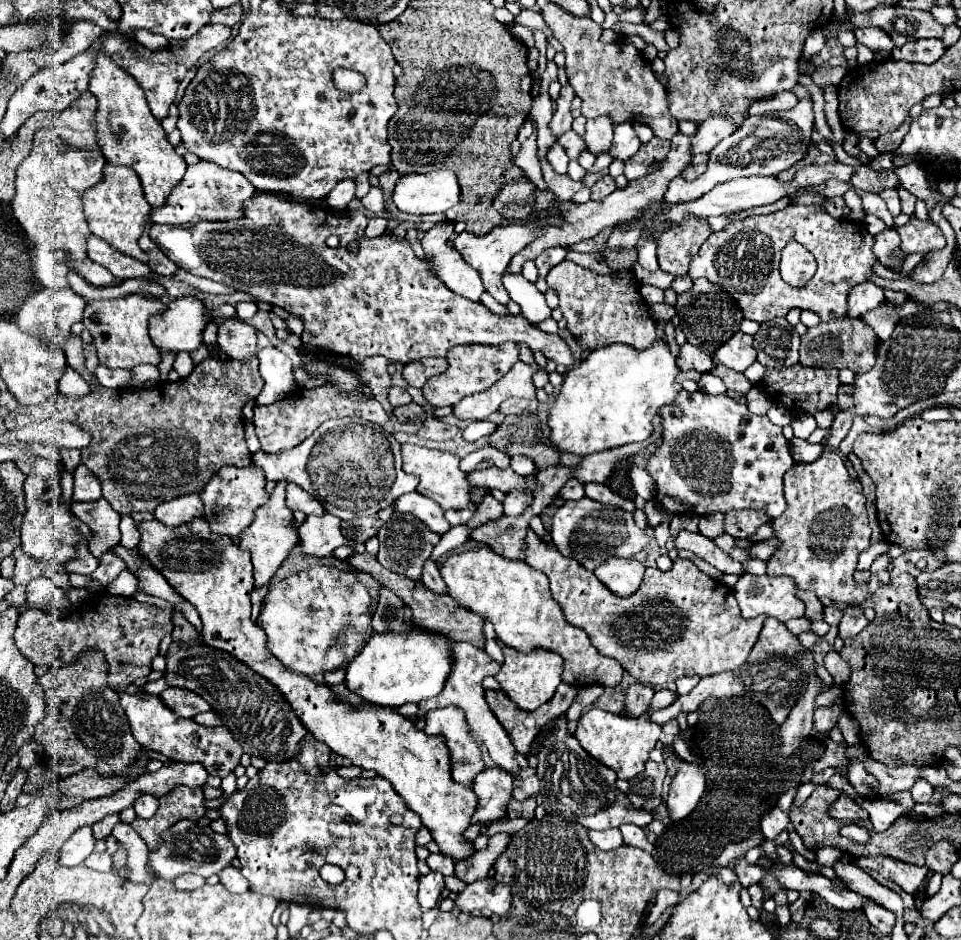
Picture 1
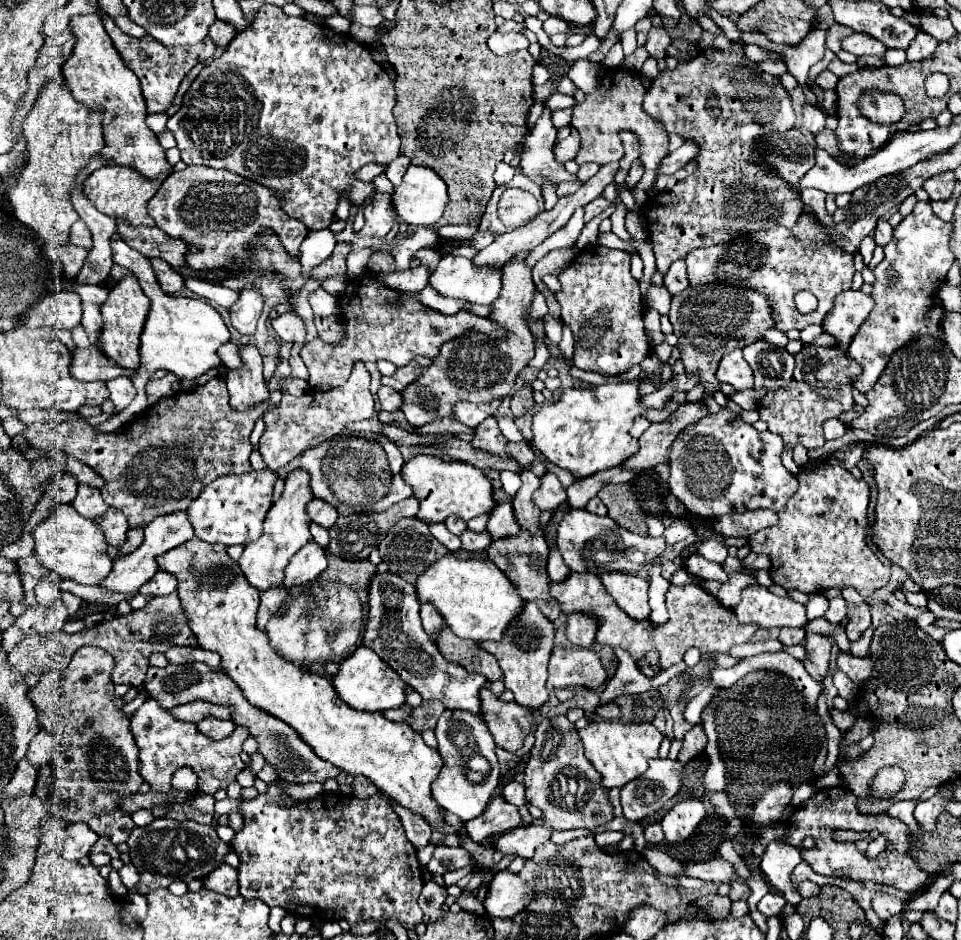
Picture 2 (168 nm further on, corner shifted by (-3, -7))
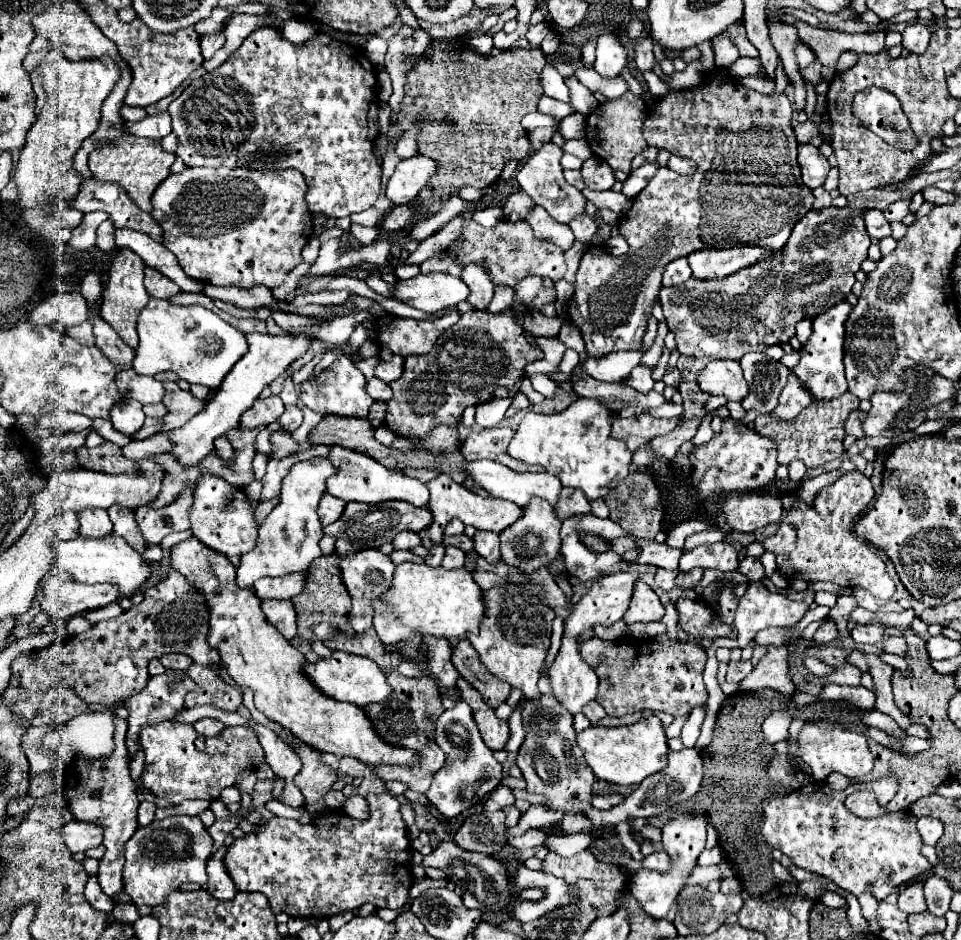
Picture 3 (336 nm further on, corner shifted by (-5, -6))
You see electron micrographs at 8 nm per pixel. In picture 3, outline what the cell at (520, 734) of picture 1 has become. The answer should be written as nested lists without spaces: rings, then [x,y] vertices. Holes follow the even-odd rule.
[[[458,679],[456,687],[460,689],[462,699],[472,707],[472,713],[474,713],[474,719],[478,723],[478,729],[480,729],[484,743],[492,751],[504,749],[504,743],[508,743],[508,735],[510,735],[508,721],[498,719],[494,709],[488,707],[488,703],[484,703],[484,699],[480,699],[480,693],[474,687],[468,687],[468,681]]]

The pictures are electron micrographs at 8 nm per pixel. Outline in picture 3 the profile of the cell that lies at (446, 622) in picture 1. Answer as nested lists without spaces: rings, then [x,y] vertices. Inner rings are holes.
[[[460,639],[456,643],[454,653],[452,653],[452,663],[458,669],[458,673],[472,687],[476,687],[482,693],[484,701],[490,707],[498,707],[510,695],[510,685],[500,681],[500,679],[496,679],[484,667],[484,663],[480,663],[480,657],[476,655],[476,649],[472,647],[472,643],[468,643],[468,639]]]

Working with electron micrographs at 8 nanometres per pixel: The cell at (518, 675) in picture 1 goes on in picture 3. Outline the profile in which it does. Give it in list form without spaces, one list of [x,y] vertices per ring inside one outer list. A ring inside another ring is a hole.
[[[492,587],[484,591],[486,615],[480,623],[478,635],[468,635],[474,649],[480,653],[482,663],[502,681],[510,683],[512,687],[522,689],[526,699],[540,699],[538,691],[538,677],[540,667],[546,659],[550,649],[550,633],[552,621],[556,613],[542,603],[534,593],[522,587]]]

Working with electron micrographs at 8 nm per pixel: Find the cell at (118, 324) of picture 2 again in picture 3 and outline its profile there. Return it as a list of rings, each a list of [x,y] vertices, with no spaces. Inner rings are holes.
[[[122,247],[110,267],[110,279],[106,283],[104,289],[104,303],[100,309],[100,315],[104,321],[108,321],[112,325],[112,329],[120,335],[120,339],[132,349],[136,351],[136,343],[138,343],[138,335],[136,335],[136,319],[140,309],[144,309],[148,303],[148,293],[144,287],[144,261],[128,247]]]

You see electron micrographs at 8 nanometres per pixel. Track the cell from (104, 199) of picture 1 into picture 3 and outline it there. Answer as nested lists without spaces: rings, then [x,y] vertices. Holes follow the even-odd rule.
[[[128,135],[116,139],[112,145],[104,145],[98,151],[94,151],[88,159],[92,177],[98,181],[108,181],[108,183],[118,183],[128,191],[128,197],[142,209],[142,211],[152,211],[152,193],[154,189],[170,175],[170,165],[174,163],[176,155],[166,153],[158,141]]]

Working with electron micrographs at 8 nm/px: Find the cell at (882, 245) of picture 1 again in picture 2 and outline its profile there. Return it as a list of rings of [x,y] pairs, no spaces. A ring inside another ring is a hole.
[[[882,218],[878,220],[878,224],[874,228],[874,240],[880,246],[886,246],[892,240],[892,226],[886,220],[882,220]]]

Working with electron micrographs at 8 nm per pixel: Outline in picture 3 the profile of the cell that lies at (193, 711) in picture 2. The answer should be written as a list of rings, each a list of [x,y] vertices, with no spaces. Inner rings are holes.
[[[196,663],[186,673],[198,683],[198,689],[186,695],[184,703],[186,709],[196,707],[196,705],[212,705],[216,709],[232,713],[242,704],[240,689],[226,683],[218,673],[210,671],[210,667]]]

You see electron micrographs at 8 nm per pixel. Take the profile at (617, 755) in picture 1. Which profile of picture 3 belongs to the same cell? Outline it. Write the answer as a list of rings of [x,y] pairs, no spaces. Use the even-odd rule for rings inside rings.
[[[654,715],[640,719],[634,725],[620,725],[620,727],[590,725],[586,731],[578,733],[576,743],[584,751],[586,763],[594,771],[594,775],[602,781],[616,783],[616,785],[642,783],[648,775],[664,767],[664,755],[668,751],[664,727],[660,719]]]

